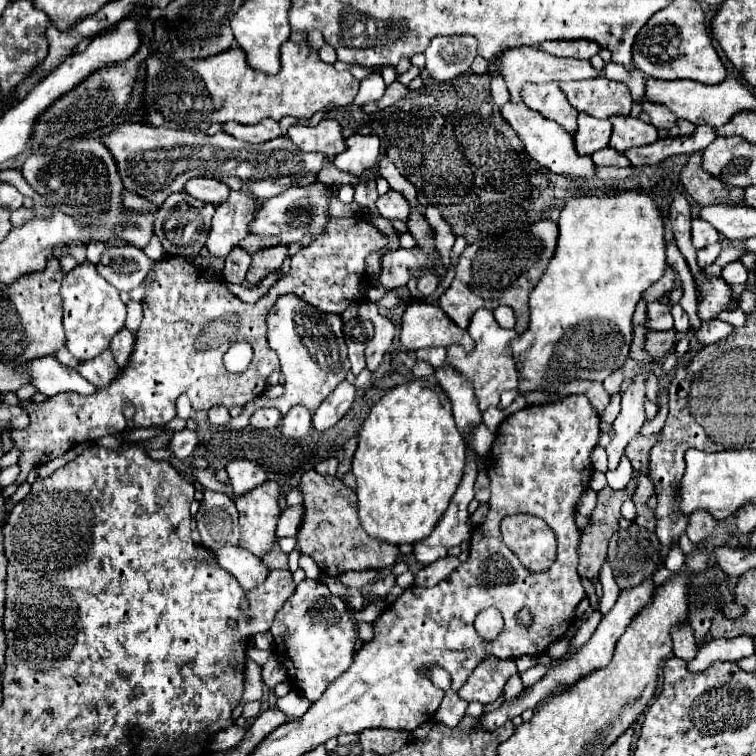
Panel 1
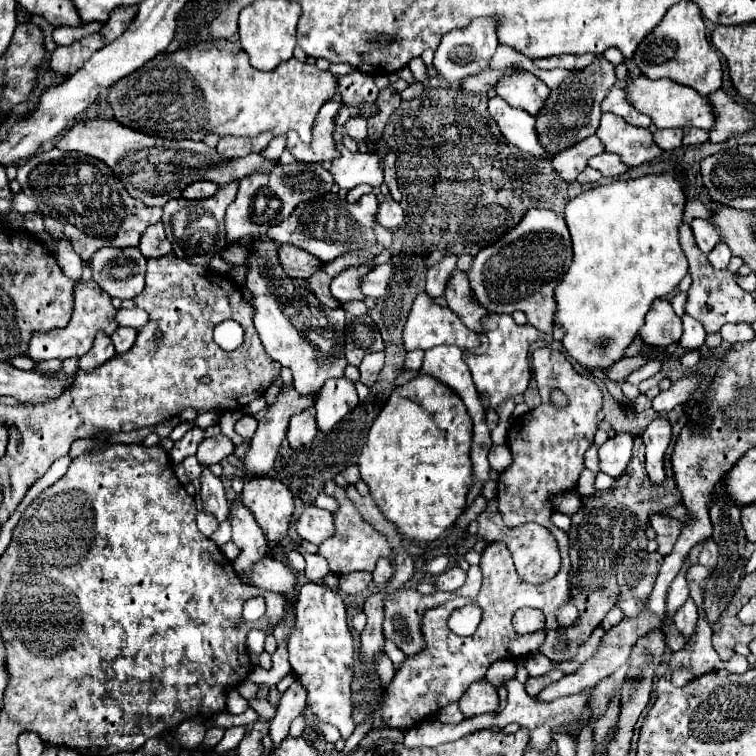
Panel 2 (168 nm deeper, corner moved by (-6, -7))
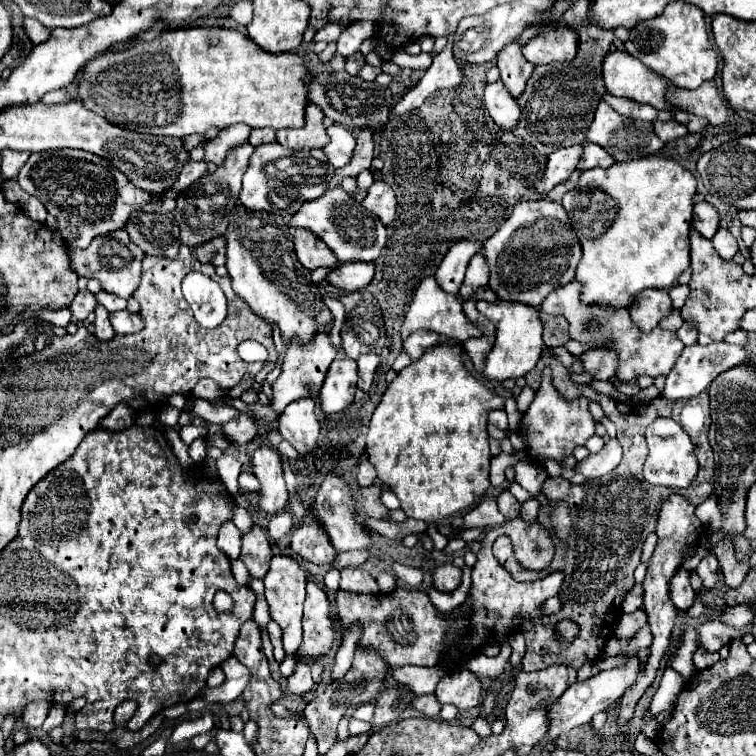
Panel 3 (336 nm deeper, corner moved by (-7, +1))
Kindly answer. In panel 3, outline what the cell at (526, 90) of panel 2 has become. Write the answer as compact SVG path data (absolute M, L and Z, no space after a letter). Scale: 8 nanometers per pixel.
M517 43L507 45L505 49L501 49L501 53L497 55L497 67L501 71L501 81L505 83L507 91L513 97L519 97L525 89L525 81L531 77L533 67L529 65L529 61L525 61L521 47Z

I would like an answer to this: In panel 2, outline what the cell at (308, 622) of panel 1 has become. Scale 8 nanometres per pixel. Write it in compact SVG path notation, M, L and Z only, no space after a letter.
M306 583L298 591L294 617L296 625L288 635L288 653L292 671L308 691L308 709L322 721L336 725L342 739L348 739L354 731L350 689L354 679L354 639L348 627L344 599L324 585Z

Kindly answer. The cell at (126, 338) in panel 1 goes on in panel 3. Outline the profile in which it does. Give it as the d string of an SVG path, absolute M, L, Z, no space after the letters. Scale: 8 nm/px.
M115 311L111 313L111 325L115 333L127 335L127 333L139 333L145 327L145 321L141 319L139 313L129 313L129 311Z

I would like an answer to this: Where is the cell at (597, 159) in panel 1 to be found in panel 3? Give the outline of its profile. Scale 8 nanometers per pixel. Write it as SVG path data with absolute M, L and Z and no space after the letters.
M585 141L581 159L577 163L577 171L585 171L585 169L593 169L593 167L609 167L613 163L615 163L613 157L609 157L609 153L605 153L605 149Z

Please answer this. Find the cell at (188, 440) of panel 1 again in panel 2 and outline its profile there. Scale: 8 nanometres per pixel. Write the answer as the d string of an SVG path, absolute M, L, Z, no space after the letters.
M220 435L220 437L212 437L212 439L204 439L200 445L198 445L198 461L200 465L214 465L214 463L220 463L224 457L228 457L230 453L234 451L234 443L226 437L226 435Z

